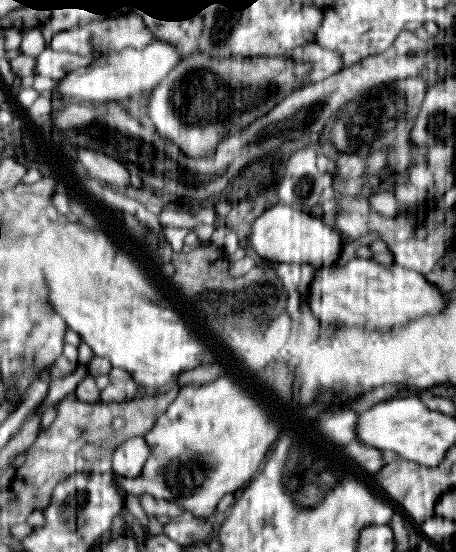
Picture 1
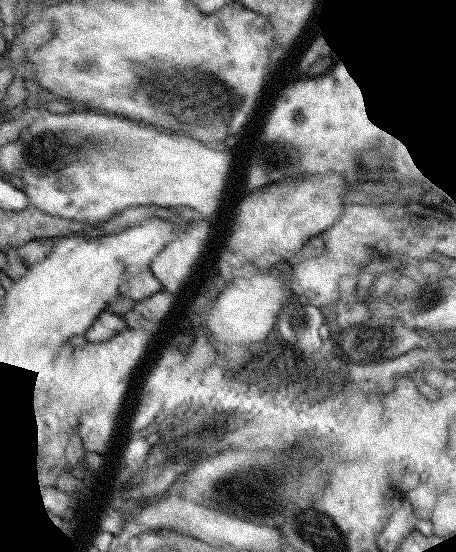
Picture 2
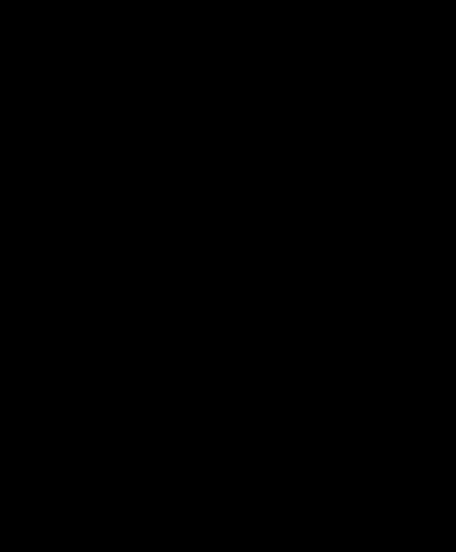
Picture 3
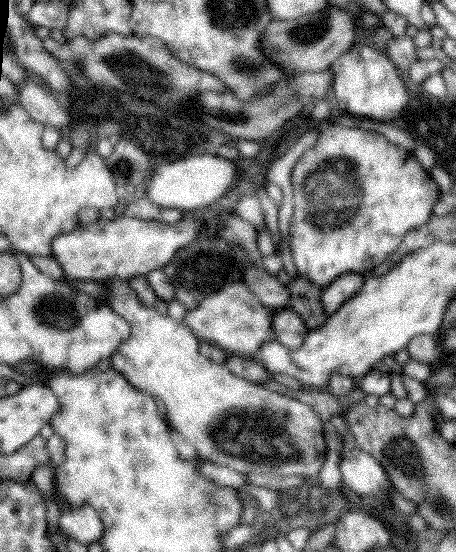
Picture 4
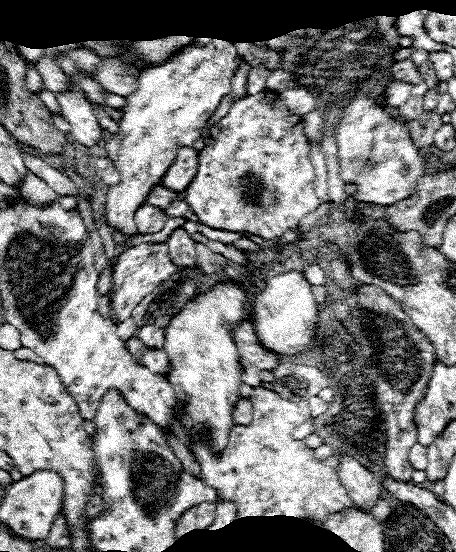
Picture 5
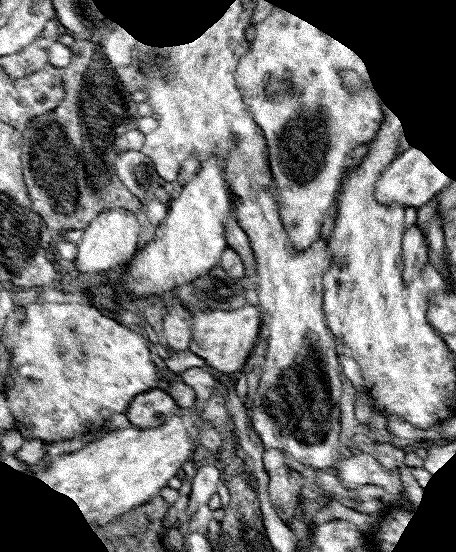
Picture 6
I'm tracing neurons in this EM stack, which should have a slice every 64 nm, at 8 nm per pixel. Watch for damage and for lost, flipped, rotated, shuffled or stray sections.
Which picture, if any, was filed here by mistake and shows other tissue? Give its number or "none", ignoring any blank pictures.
none

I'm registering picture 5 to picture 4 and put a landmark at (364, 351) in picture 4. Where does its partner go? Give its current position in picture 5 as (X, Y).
(130, 142)

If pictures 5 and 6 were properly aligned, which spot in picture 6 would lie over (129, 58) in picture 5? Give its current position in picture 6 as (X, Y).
(145, 516)

